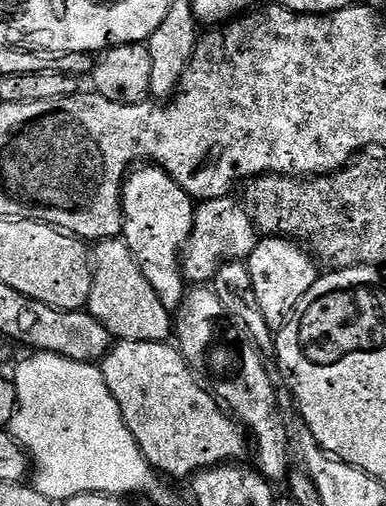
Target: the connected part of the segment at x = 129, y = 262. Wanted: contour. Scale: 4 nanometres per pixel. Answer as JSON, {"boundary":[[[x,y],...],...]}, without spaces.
{"boundary":[[[123,238],[101,239],[94,244],[91,256],[91,292],[86,310],[90,311],[116,340],[161,343],[173,335],[173,315],[157,297]]]}

